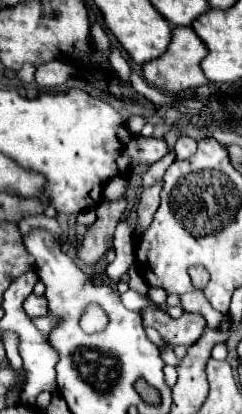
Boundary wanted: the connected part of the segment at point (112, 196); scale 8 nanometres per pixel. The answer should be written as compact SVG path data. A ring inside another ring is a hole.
M117 176L115 179L111 179L111 181L109 181L109 185L105 186L105 189L103 190L103 197L109 201L117 201L117 199L123 199L125 192L125 177Z

